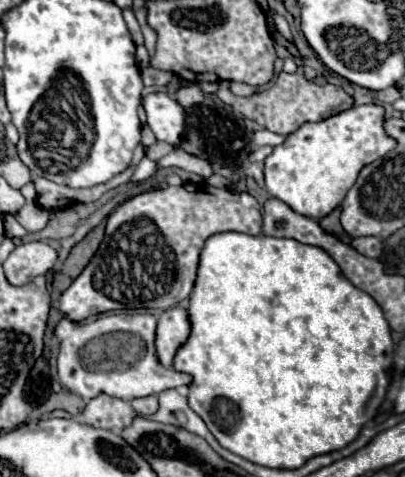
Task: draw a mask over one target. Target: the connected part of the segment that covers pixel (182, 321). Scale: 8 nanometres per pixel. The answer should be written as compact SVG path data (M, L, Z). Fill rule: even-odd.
M169 308L157 320L155 352L161 366L171 368L173 356L181 342L189 336L189 316L185 308Z

